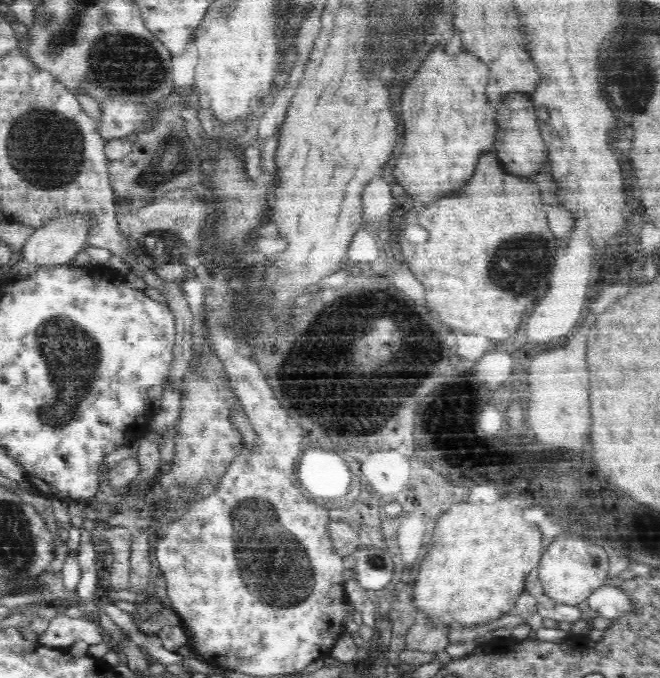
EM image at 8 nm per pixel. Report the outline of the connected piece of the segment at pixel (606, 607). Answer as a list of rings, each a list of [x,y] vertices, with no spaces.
[[[604,584],[590,594],[588,606],[602,618],[615,619],[635,611],[632,599],[628,599],[622,588]]]

